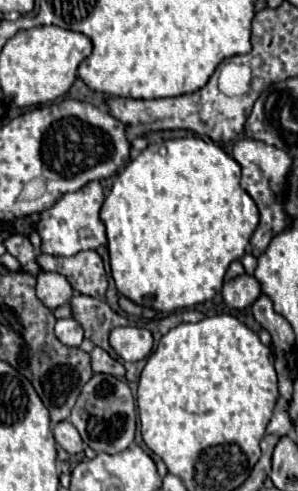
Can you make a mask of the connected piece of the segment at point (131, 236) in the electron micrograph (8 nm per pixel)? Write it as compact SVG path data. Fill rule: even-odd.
M199 137L169 139L151 143L117 175L105 199L103 225L107 229L107 249L111 275L121 295L137 305L155 311L175 311L193 307L221 293L227 267L245 255L249 239L259 223L255 201L239 185L241 167L219 145Z

